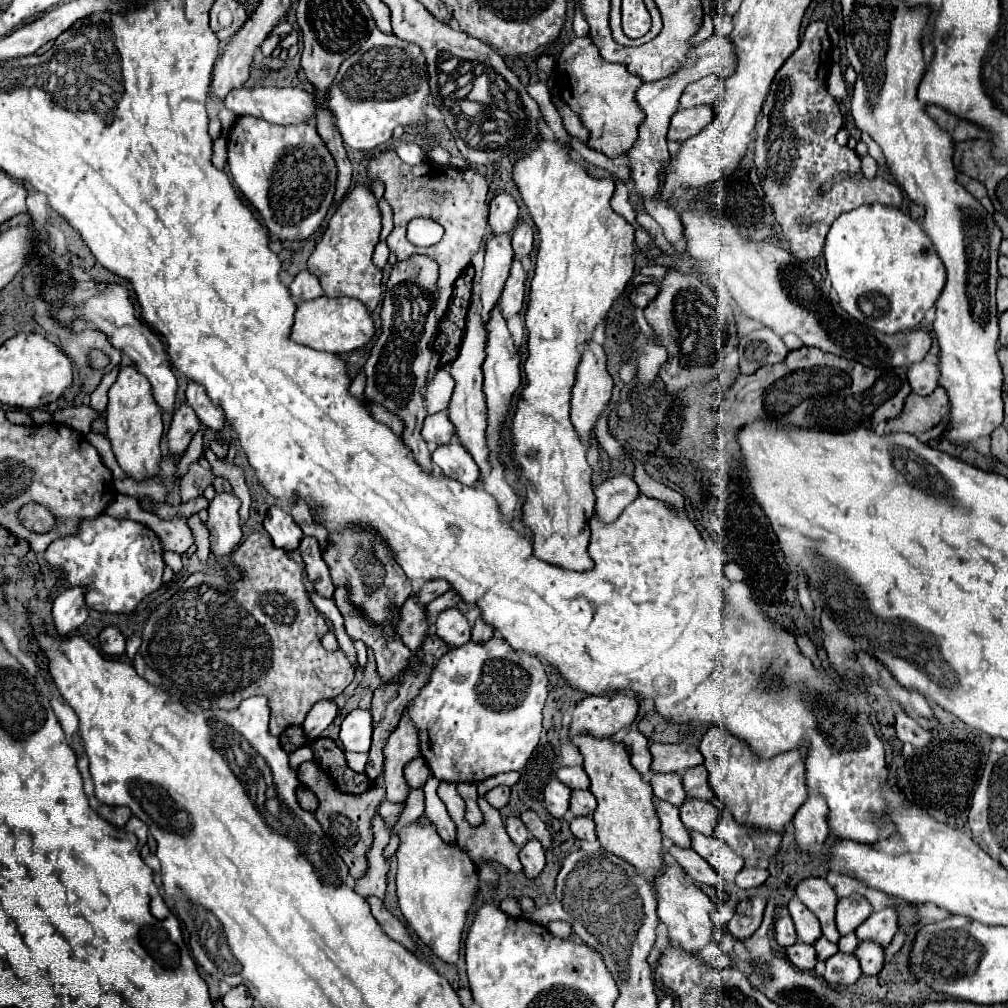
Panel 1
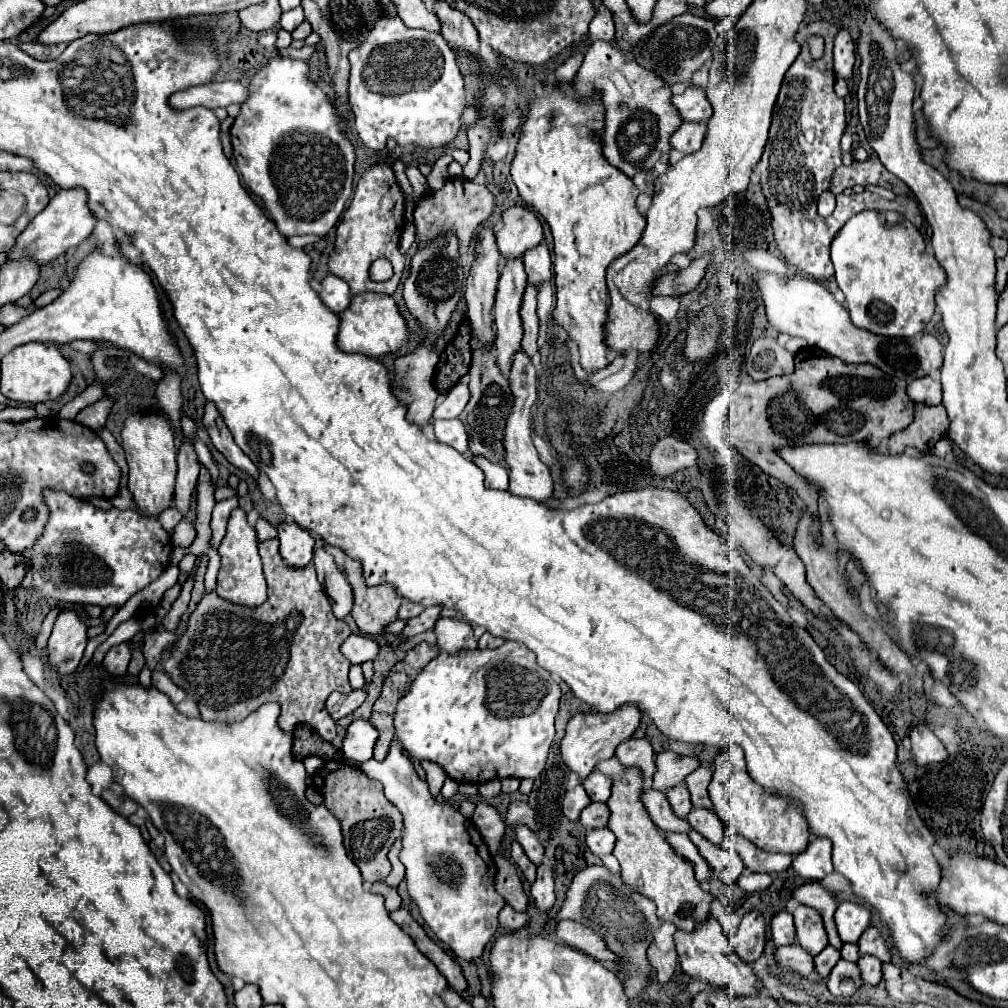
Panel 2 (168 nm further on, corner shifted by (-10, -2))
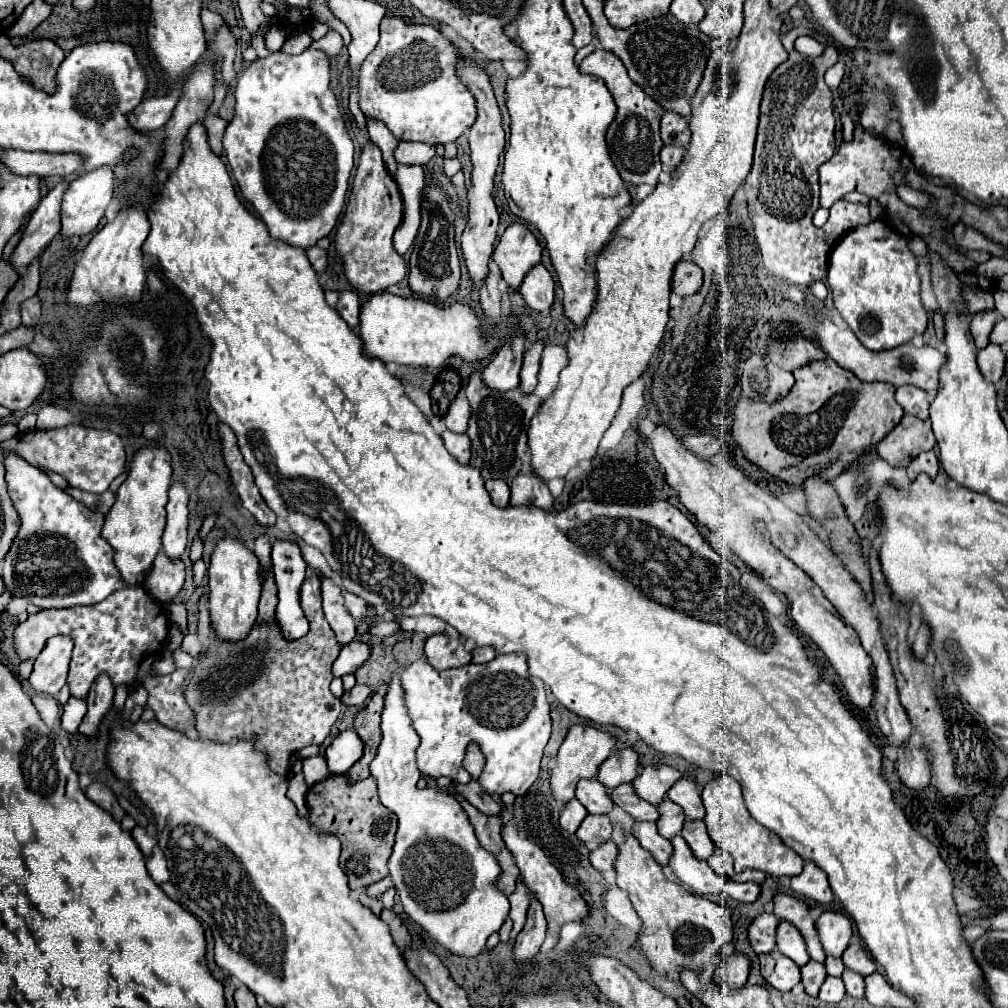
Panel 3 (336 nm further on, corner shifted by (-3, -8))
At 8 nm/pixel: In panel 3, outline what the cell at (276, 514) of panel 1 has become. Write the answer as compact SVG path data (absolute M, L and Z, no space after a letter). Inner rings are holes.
M275 540L273 552L273 574L275 584L279 588L279 604L277 604L277 622L285 638L295 640L307 634L309 624L299 606L299 586L305 578L305 562L299 554L299 546L291 540Z

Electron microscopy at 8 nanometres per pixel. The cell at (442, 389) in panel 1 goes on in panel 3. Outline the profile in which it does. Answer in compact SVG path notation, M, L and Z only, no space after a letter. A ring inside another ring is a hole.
M463 390L451 402L447 414L443 416L443 422L445 422L445 426L451 432L465 432L467 430L467 422L469 422L469 402L467 402Z

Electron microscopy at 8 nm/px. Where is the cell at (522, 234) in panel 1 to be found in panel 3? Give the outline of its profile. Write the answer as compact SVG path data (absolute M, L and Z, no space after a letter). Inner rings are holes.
M537 264L523 278L519 292L531 310L543 312L543 310L549 310L549 306L553 304L555 284L553 284L553 278L547 272L547 268L543 264Z

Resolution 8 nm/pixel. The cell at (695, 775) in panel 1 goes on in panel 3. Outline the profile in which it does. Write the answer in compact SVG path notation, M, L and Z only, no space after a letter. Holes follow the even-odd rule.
M681 778L667 794L675 804L679 804L683 808L683 812L687 814L687 818L691 820L703 820L705 816L705 808L703 808L703 800L701 800L701 792L697 788L695 780L689 778Z

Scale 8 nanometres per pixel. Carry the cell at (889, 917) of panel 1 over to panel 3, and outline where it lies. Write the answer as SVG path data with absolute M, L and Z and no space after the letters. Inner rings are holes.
M853 942L845 952L843 952L843 962L847 968L859 972L861 976L869 976L875 972L875 962L873 958L869 956L869 952L859 944L859 942Z

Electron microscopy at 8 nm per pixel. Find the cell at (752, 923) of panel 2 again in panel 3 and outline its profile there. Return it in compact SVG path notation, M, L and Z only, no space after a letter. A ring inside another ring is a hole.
M731 952L729 956L721 956L719 966L715 968L713 980L721 986L729 988L741 988L747 982L749 976L749 958L743 952Z

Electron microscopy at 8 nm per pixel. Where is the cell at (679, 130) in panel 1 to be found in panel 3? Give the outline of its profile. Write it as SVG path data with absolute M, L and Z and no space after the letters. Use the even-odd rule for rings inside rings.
M675 144L663 146L663 150L661 150L663 168L665 168L667 172L671 172L671 170L683 160L683 154L685 154L685 146L675 146Z

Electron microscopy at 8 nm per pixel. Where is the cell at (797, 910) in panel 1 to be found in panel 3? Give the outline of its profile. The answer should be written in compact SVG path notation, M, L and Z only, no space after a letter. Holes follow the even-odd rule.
M785 920L779 922L779 928L777 928L777 950L789 956L799 966L805 966L809 962L809 952L807 952L801 932Z

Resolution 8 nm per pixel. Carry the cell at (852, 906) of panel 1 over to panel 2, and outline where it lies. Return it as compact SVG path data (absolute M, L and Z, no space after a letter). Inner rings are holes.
M840 902L834 920L842 942L858 942L870 924L870 912L856 902Z

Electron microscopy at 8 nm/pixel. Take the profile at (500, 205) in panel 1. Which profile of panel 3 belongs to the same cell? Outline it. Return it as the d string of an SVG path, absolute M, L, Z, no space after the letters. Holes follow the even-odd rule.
M513 222L505 228L493 252L493 262L499 266L503 280L515 290L519 290L521 280L529 268L539 264L539 258L541 246L537 244L533 232L521 222Z

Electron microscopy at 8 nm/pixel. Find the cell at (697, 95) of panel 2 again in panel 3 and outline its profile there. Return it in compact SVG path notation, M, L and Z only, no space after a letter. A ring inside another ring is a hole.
M665 112L661 118L661 138L665 144L687 146L691 138L689 116L681 116L677 112Z

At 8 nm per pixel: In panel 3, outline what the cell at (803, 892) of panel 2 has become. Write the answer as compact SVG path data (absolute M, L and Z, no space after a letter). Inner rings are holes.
M777 894L773 902L775 902L775 916L795 924L801 930L809 956L817 962L825 962L825 950L819 942L815 920L809 914L809 906L803 900L789 896L789 894Z

